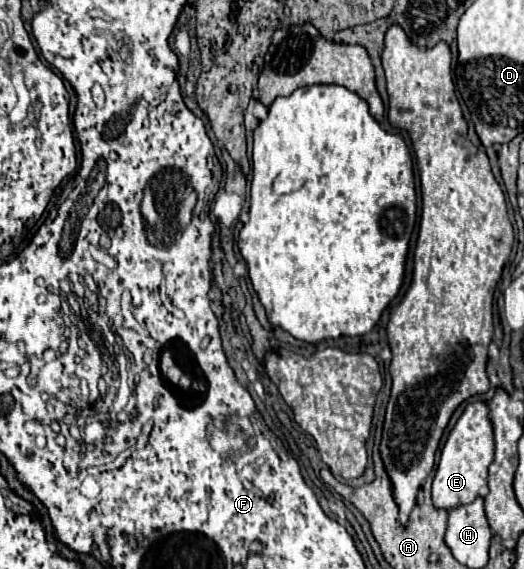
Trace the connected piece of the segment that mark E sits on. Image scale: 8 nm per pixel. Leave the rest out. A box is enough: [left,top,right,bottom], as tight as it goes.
[433,401,495,509]

